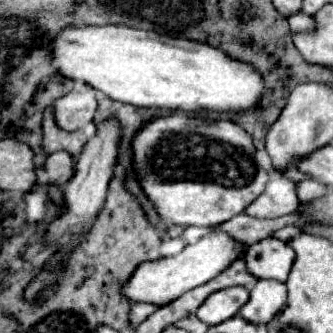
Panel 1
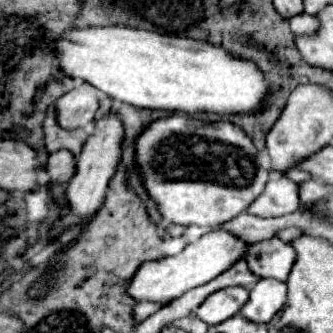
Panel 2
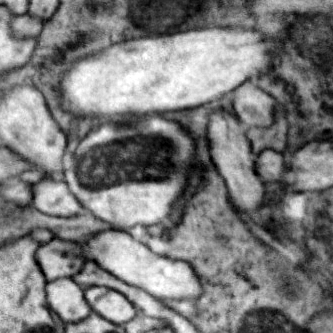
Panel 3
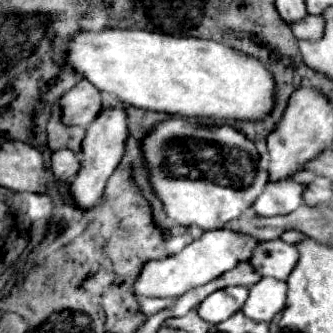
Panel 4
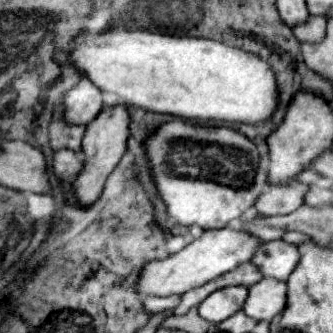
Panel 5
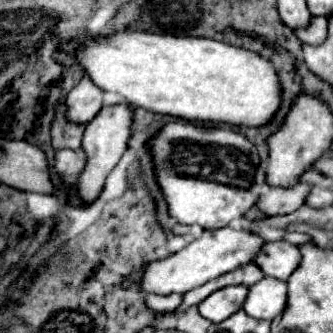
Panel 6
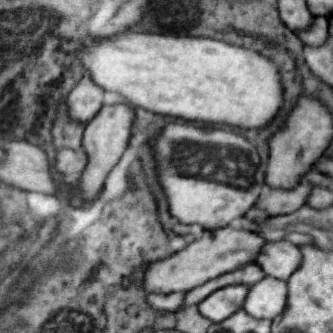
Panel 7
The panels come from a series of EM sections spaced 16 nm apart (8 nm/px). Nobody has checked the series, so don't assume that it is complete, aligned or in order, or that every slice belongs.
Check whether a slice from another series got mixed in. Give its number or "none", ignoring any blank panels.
none

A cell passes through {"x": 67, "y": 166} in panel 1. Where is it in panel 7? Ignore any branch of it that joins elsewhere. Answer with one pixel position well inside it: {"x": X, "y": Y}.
{"x": 69, "y": 161}

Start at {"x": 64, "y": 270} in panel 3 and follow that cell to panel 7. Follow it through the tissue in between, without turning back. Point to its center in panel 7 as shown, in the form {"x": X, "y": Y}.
{"x": 280, "y": 259}

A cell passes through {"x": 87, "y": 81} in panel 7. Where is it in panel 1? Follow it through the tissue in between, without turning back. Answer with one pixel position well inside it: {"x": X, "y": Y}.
{"x": 77, "y": 109}

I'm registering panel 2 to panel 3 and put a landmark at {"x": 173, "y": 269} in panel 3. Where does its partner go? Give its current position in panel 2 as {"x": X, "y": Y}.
{"x": 159, "y": 269}

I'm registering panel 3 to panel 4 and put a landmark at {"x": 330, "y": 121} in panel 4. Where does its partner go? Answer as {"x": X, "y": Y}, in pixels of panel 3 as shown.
{"x": 2, "y": 121}

